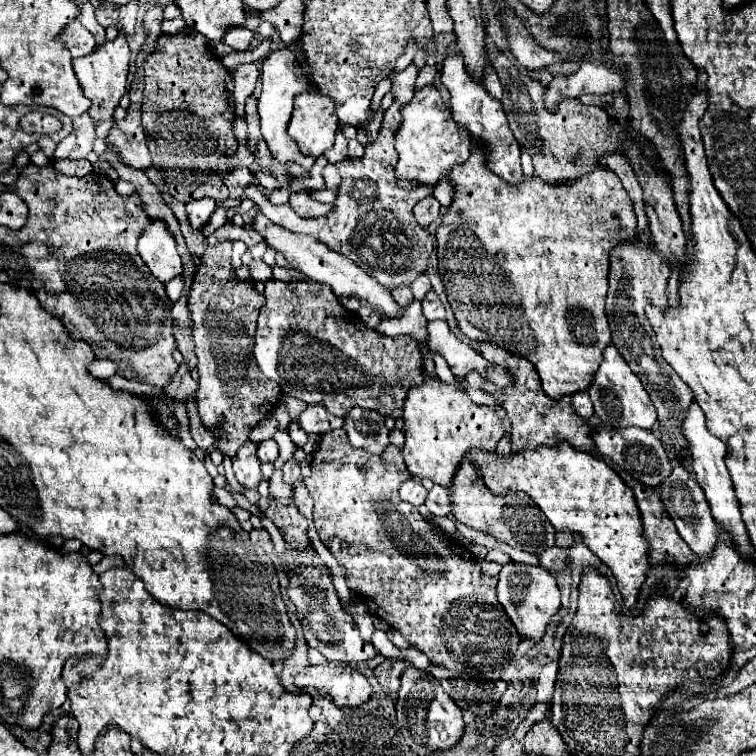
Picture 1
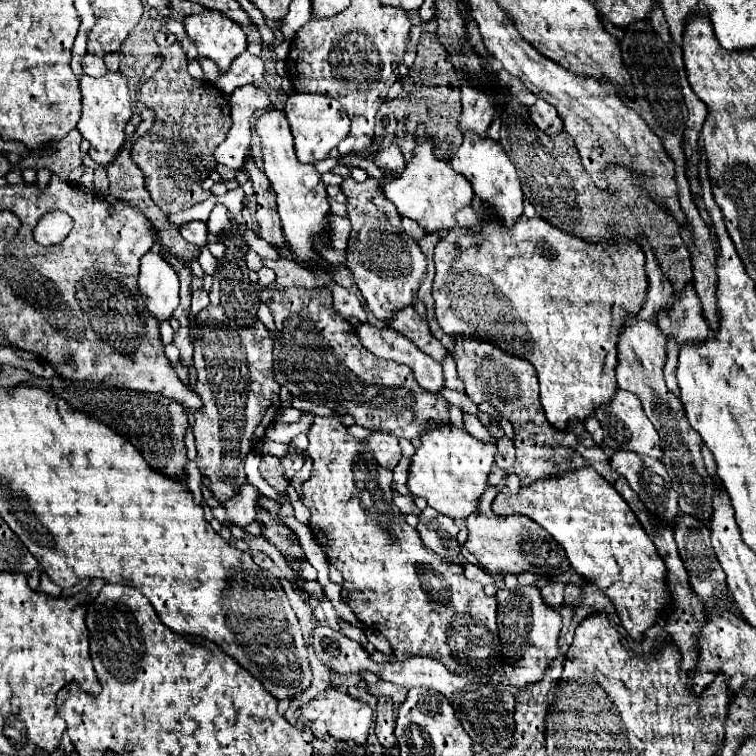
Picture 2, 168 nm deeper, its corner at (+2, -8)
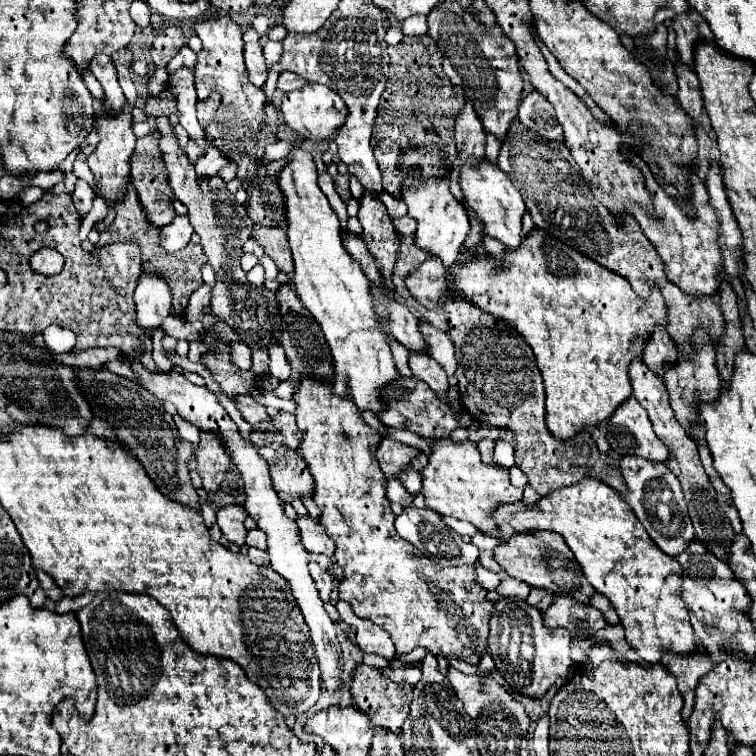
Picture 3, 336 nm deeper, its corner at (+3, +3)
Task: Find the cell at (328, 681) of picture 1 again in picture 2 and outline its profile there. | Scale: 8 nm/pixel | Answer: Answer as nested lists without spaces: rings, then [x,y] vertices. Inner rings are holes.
[[[327,689],[315,701],[301,707],[299,719],[305,725],[313,721],[325,723],[327,733],[337,741],[365,745],[373,721],[373,711],[369,705],[355,701],[339,689]]]

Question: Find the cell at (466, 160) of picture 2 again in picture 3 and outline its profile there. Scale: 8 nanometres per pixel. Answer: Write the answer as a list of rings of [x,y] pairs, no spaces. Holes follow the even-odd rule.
[[[482,158],[478,166],[460,166],[460,188],[464,192],[466,204],[474,210],[476,218],[482,220],[482,228],[486,234],[494,236],[508,248],[516,248],[522,240],[522,214],[526,210],[520,192],[514,188],[512,180],[506,172],[502,172],[488,158]]]

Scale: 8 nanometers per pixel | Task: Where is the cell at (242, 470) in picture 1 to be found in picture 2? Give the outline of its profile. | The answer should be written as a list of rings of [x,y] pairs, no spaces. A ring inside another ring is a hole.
[[[245,483],[241,487],[241,491],[225,503],[225,511],[227,517],[223,521],[225,527],[237,525],[237,527],[247,527],[255,521],[255,499],[257,499],[259,491],[257,487],[253,487],[251,483]]]

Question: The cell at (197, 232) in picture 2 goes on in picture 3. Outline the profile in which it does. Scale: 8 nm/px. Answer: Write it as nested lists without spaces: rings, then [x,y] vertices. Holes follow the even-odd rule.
[[[176,216],[176,220],[172,220],[172,224],[168,224],[160,230],[160,244],[168,252],[182,250],[190,242],[192,232],[194,232],[194,228],[192,228],[188,216]]]

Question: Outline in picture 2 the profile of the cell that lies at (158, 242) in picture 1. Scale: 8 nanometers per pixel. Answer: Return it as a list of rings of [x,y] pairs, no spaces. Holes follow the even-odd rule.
[[[147,251],[141,259],[139,293],[157,323],[173,317],[179,305],[179,277],[157,251]]]

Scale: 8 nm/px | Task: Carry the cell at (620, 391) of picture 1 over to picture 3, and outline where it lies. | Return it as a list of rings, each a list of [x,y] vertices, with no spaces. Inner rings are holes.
[[[630,396],[606,420],[606,438],[610,448],[620,456],[642,456],[656,462],[668,460],[668,448],[652,430],[652,422],[644,408]]]

